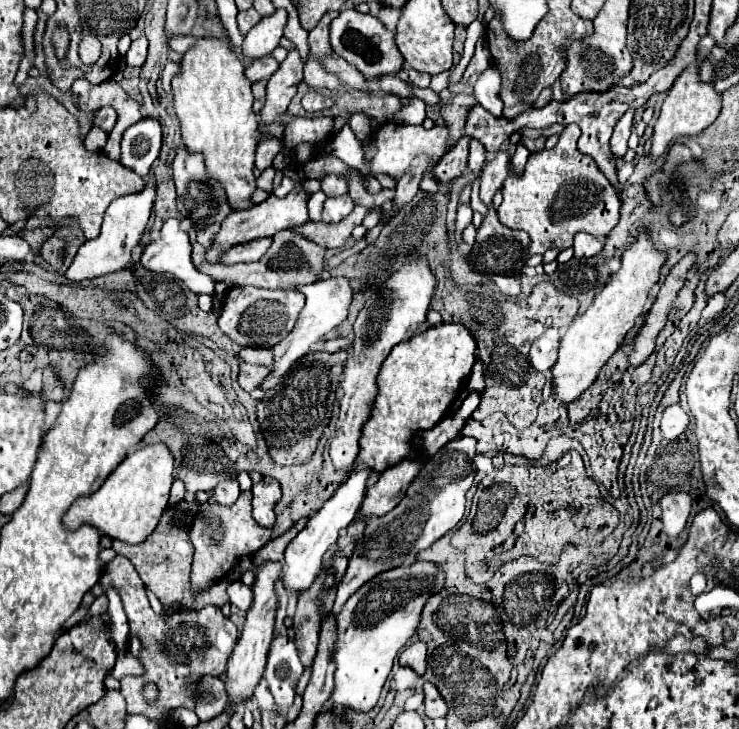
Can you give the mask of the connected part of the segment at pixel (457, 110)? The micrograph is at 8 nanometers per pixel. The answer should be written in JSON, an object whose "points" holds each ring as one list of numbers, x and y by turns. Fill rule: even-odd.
{"points":[[456,94,452,96,450,102,440,106,440,114,444,118,444,126,448,128,448,150,454,148,454,144,458,142,458,138,464,136,464,126,466,126,466,114,470,112,470,108,476,106,476,98,474,94]]}

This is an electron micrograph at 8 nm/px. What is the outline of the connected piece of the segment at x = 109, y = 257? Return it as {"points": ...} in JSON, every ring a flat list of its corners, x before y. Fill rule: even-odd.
{"points":[[148,180,146,188,142,192,128,194,128,196,122,196,122,198,114,200,106,210,100,236,96,240,86,240,78,248,70,268,66,270,66,278,70,282,78,284,82,280,92,280,92,278,98,278,98,276,104,276,104,274,110,274,110,272,116,272,116,270,122,270,122,268,128,268,128,270,134,272,132,248,140,244,140,238,142,238,142,234,146,230,146,224,148,224,148,218,150,218,154,198,156,198,156,188,154,188,152,180]]}

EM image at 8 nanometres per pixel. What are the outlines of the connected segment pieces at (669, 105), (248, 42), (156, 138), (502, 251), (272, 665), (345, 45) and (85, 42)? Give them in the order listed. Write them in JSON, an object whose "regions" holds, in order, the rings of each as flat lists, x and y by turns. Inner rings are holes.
{"regions":[[[686,68,674,82,674,86,668,90,666,100,662,102,660,116,654,126,654,136,652,136,652,150,650,156,658,158,660,154,666,154,670,144,680,138,680,136,694,136,700,134,704,128,708,128,720,114,722,106,722,96,710,86,710,82,702,82,698,78,696,68]],[[276,10,272,16,262,18,244,38,242,42,242,54,258,60,262,56,268,56,280,42,282,30,286,24,286,10]],[[142,118,130,126,122,136,122,158,120,162,146,178,154,160,162,148,162,128,156,118]],[[490,206,488,216,484,218,484,222,478,230,476,244,474,244,472,252,468,254,468,260,474,266,474,270,478,270,480,274,494,280,506,296,516,296,516,294,520,294,518,278,520,278,520,268,526,264,526,258,528,258,528,244,530,244,528,234,502,226,496,216,496,208]],[[278,636,272,640,270,654,268,654,268,664,264,678,268,680,268,690,272,692,276,704,280,708,290,708,296,696,296,682,302,676,304,668,298,658,298,648,296,644,286,638]],[[354,8,342,10,330,26,330,44,334,52,346,62,354,64,366,80,380,78,382,74,398,74,404,68,404,58,394,44,394,34,372,14,360,14]],[[94,36,82,38,82,62,84,64,88,64,88,66,94,64,100,58,100,50,102,50,102,46,100,46,98,38,94,38]]]}

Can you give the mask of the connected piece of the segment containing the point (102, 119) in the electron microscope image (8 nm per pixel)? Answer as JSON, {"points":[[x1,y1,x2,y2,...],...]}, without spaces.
{"points":[[102,108,94,114,92,118,92,126,98,126,100,130,104,130,106,134,112,130,112,126,116,124,116,112,112,108]]}

